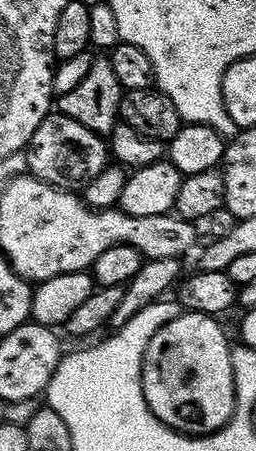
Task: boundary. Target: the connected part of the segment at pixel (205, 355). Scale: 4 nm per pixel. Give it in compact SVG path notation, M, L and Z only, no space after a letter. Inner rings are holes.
M184 310L149 341L143 358L143 396L149 409L167 427L183 435L212 435L235 412L232 344L214 315Z

